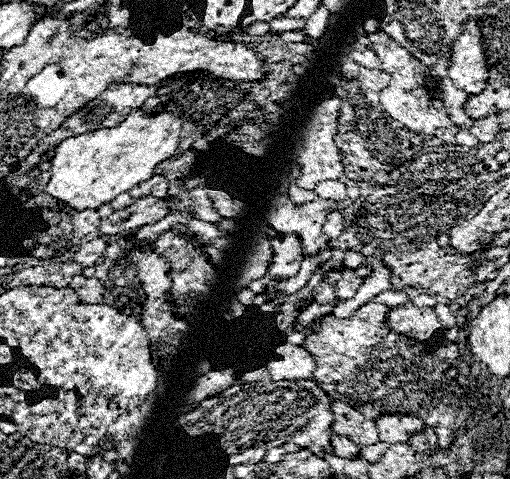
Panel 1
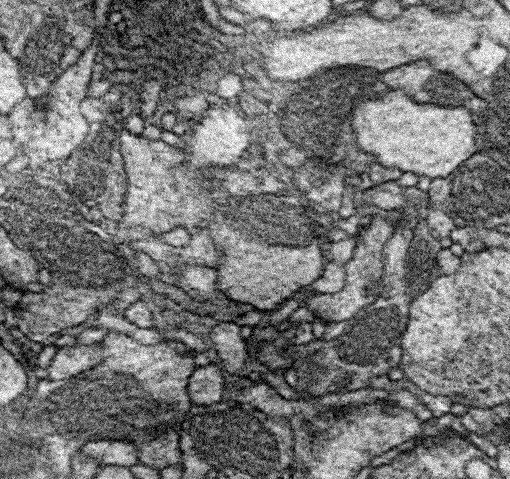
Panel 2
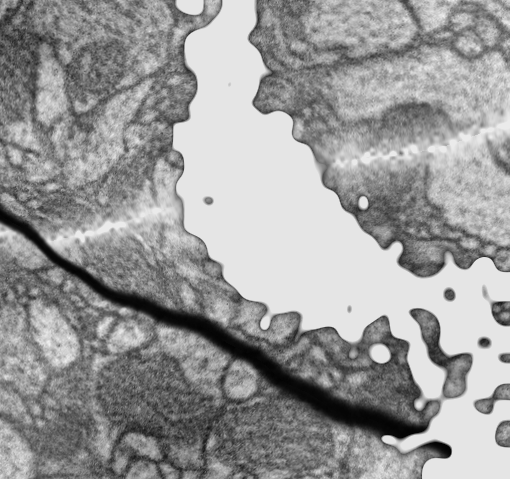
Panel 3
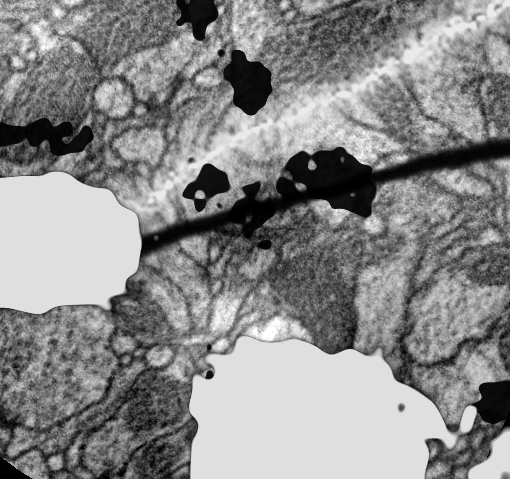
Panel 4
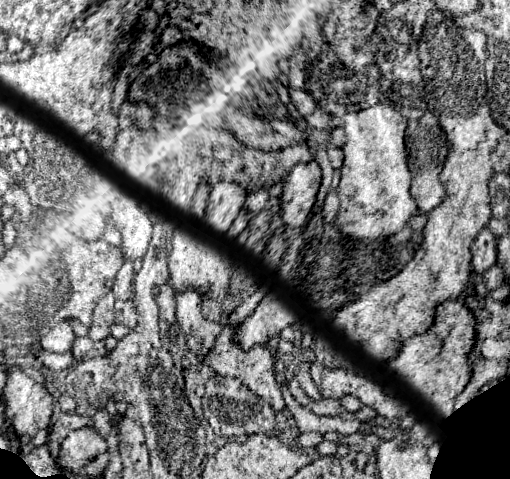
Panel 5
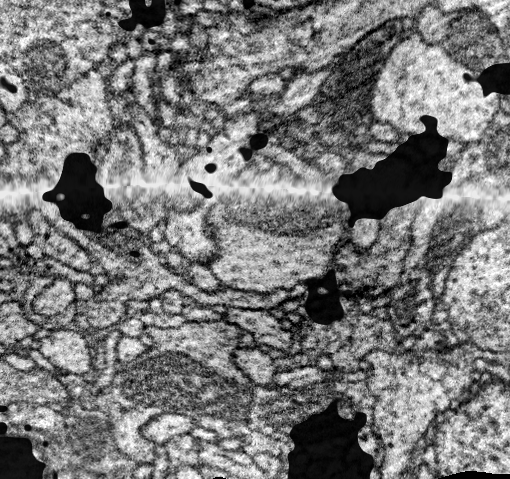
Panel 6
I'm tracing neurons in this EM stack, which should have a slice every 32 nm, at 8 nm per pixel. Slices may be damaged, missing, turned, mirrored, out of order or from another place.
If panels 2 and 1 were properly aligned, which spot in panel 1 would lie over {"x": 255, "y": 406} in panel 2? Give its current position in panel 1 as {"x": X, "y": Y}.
{"x": 219, "y": 391}

